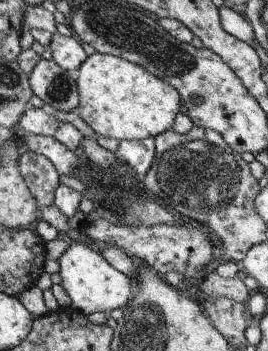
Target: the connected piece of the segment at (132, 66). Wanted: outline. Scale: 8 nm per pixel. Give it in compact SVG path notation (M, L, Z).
M95 52L74 74L79 91L78 115L103 136L119 141L148 139L169 130L182 109L182 98L175 87L127 59Z

